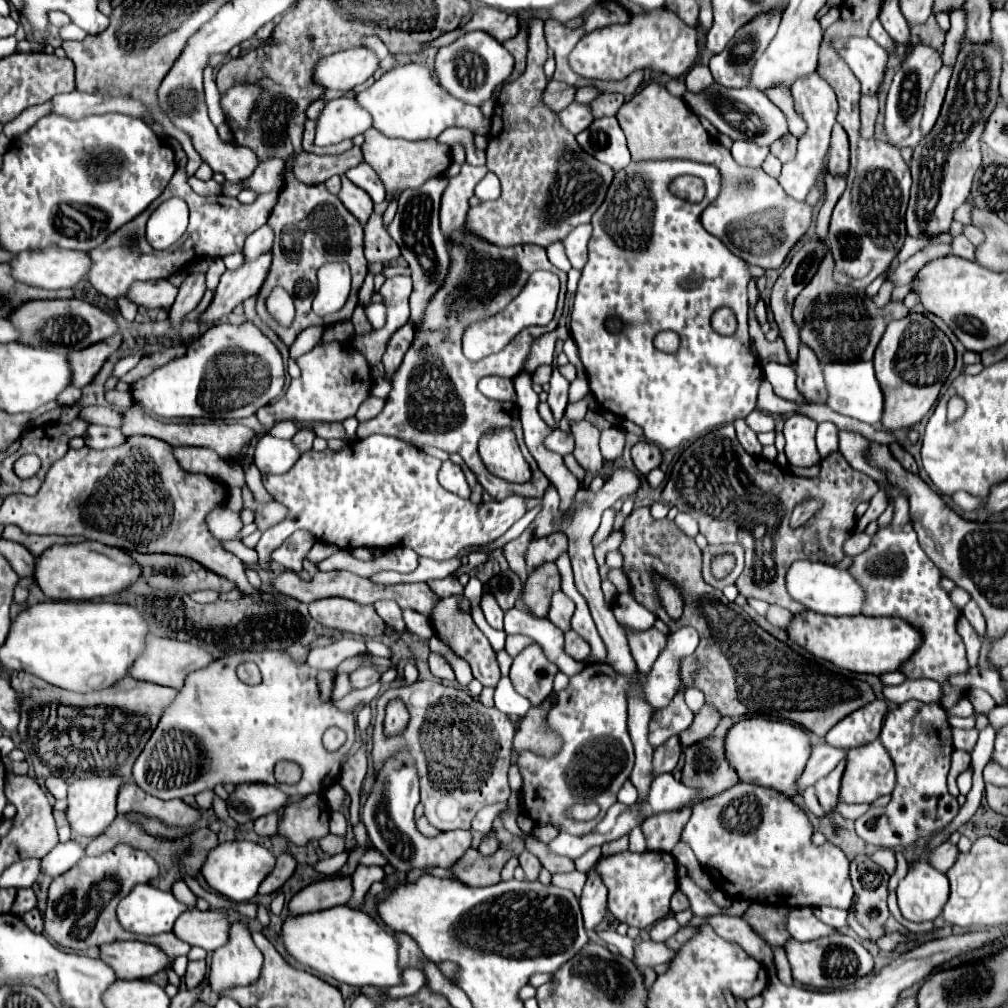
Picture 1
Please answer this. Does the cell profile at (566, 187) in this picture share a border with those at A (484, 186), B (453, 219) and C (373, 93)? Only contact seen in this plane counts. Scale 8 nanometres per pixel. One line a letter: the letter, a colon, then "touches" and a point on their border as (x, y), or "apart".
A: touches (500, 186)
B: touches (465, 217)
C: touches (490, 126)

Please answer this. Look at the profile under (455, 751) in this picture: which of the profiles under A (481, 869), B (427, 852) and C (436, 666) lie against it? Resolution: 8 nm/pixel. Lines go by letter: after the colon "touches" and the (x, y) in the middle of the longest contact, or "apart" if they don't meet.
A: apart
B: touches (414, 767)
C: touches (444, 682)

